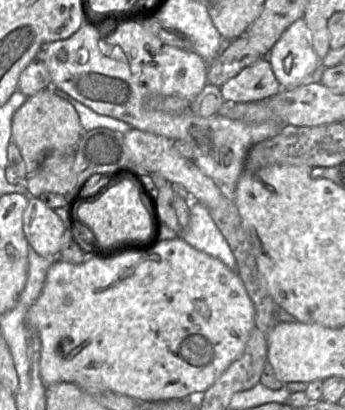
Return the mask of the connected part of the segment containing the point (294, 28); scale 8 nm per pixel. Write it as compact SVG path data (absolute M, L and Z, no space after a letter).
M303 18L284 31L267 58L282 89L309 83L309 77L321 64Z

